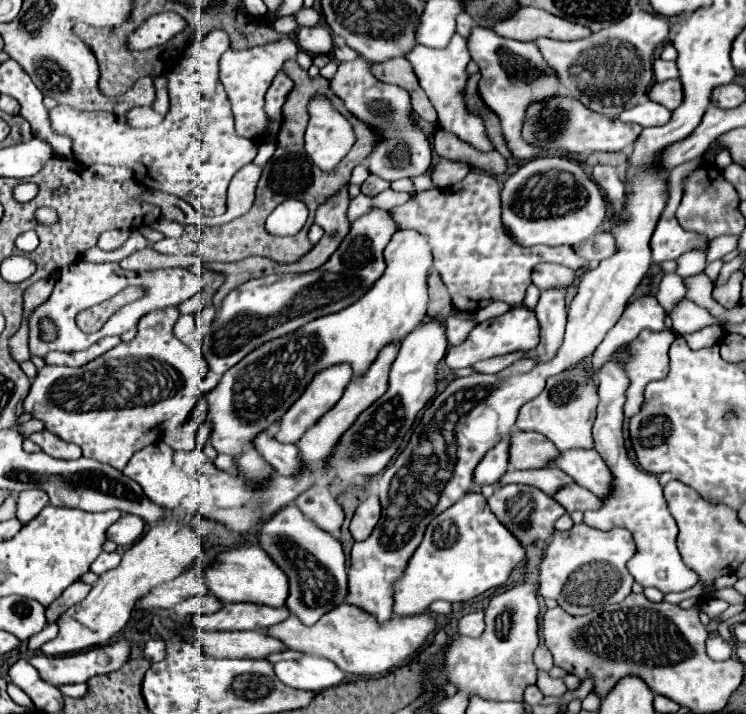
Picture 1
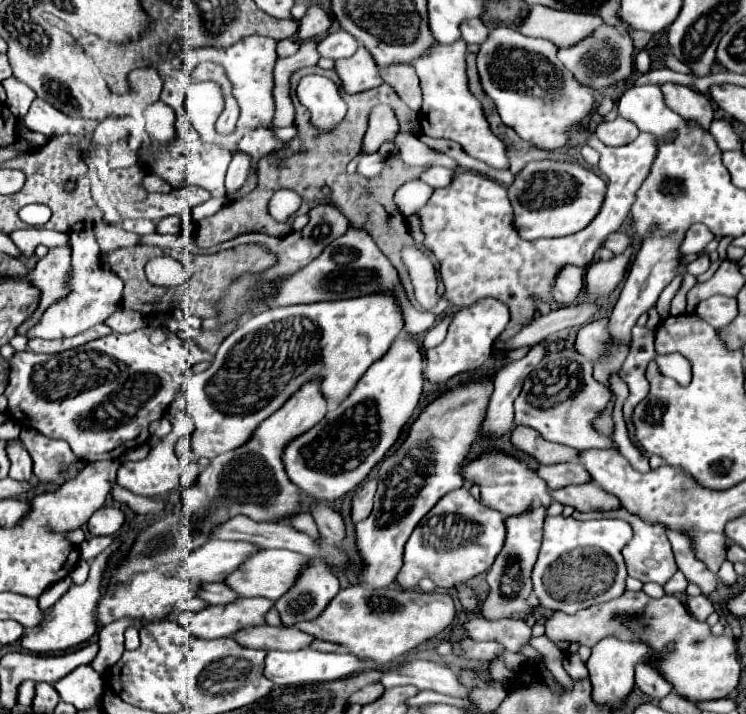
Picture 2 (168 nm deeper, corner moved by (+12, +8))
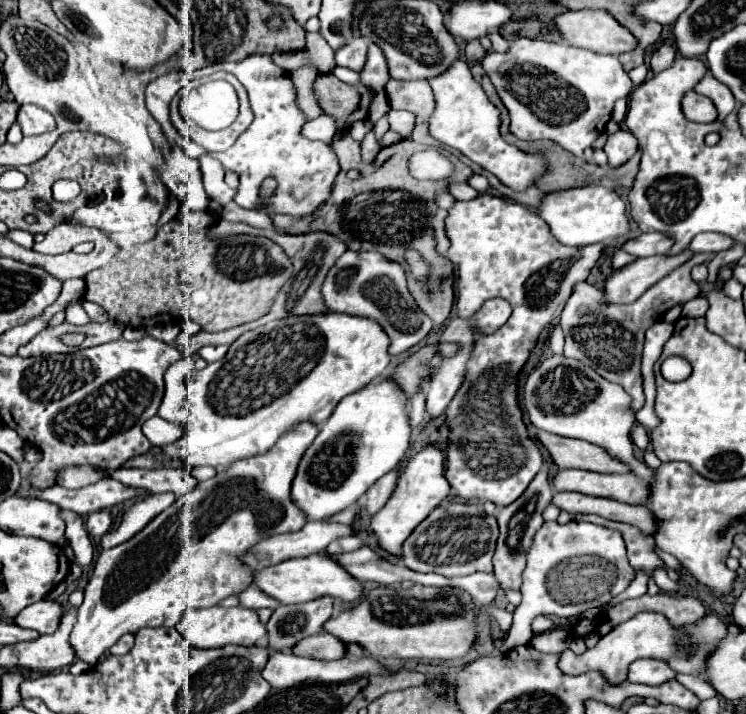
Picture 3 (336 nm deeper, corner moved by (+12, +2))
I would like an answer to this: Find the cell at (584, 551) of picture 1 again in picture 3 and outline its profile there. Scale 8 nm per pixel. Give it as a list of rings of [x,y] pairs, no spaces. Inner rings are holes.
[[[576,520],[568,524],[544,522],[536,532],[532,550],[528,550],[528,564],[522,574],[522,604],[514,612],[514,624],[504,640],[504,650],[530,642],[530,624],[536,616],[578,618],[588,608],[608,604],[628,588],[634,576],[620,532]],[[568,570],[576,570],[578,574],[570,574]]]

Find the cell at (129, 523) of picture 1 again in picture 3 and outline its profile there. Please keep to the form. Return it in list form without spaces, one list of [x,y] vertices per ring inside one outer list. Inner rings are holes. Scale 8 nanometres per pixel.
[[[100,510],[86,518],[86,530],[90,536],[104,536],[110,530],[110,526],[112,526],[112,516],[106,510]]]

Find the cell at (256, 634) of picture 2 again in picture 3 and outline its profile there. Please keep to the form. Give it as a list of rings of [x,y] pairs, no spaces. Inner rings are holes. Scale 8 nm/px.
[[[328,632],[302,638],[290,648],[290,652],[296,656],[306,656],[316,660],[340,660],[346,656],[344,644],[338,638],[332,638],[332,634]]]

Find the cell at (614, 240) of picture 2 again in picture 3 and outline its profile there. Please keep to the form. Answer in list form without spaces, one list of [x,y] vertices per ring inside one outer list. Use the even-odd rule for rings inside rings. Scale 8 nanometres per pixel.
[[[652,232],[652,234],[640,234],[638,238],[630,238],[626,240],[620,250],[636,256],[636,258],[644,258],[644,256],[656,256],[656,254],[666,254],[672,246],[672,240],[666,238],[664,234]]]

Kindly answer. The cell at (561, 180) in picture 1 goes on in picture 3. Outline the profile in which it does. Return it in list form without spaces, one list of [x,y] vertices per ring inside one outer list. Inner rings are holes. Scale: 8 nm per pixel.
[[[578,186],[558,192],[548,192],[538,206],[540,218],[550,226],[550,234],[568,246],[584,246],[592,242],[610,242],[626,236],[630,226],[622,198],[604,186]]]

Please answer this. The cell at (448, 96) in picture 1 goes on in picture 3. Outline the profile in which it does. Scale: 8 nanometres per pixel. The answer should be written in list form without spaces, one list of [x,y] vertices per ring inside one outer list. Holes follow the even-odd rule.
[[[458,58],[456,62],[452,62],[452,66],[446,72],[428,78],[428,84],[434,90],[436,102],[436,108],[428,120],[428,132],[434,140],[460,150],[466,158],[492,172],[502,184],[506,184],[512,190],[524,190],[532,186],[534,178],[538,178],[544,172],[544,158],[520,152],[518,148],[506,144],[500,138],[500,112],[486,98],[480,84],[472,78],[470,68],[464,60]]]

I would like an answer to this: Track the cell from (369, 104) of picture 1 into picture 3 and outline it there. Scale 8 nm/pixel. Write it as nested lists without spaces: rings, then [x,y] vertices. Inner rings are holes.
[[[368,44],[368,58],[360,72],[360,82],[364,86],[372,86],[372,90],[382,92],[388,82],[388,66],[384,62],[384,54],[380,54],[380,48],[376,44]]]

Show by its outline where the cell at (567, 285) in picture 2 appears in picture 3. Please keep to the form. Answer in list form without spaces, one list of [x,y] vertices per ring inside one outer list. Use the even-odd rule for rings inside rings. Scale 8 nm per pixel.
[[[694,254],[688,262],[666,274],[660,282],[650,286],[634,304],[620,304],[620,306],[600,306],[600,320],[596,320],[598,302],[602,302],[602,292],[588,282],[578,282],[562,310],[560,324],[566,336],[564,356],[582,360],[586,366],[592,366],[602,378],[608,382],[620,384],[632,398],[632,410],[638,412],[644,406],[644,392],[642,392],[642,378],[640,378],[640,358],[642,358],[642,344],[644,332],[648,326],[654,324],[652,316],[656,312],[664,314],[674,304],[684,304],[690,298],[698,296],[698,284],[690,278],[690,270],[696,264],[710,262],[714,254]]]

